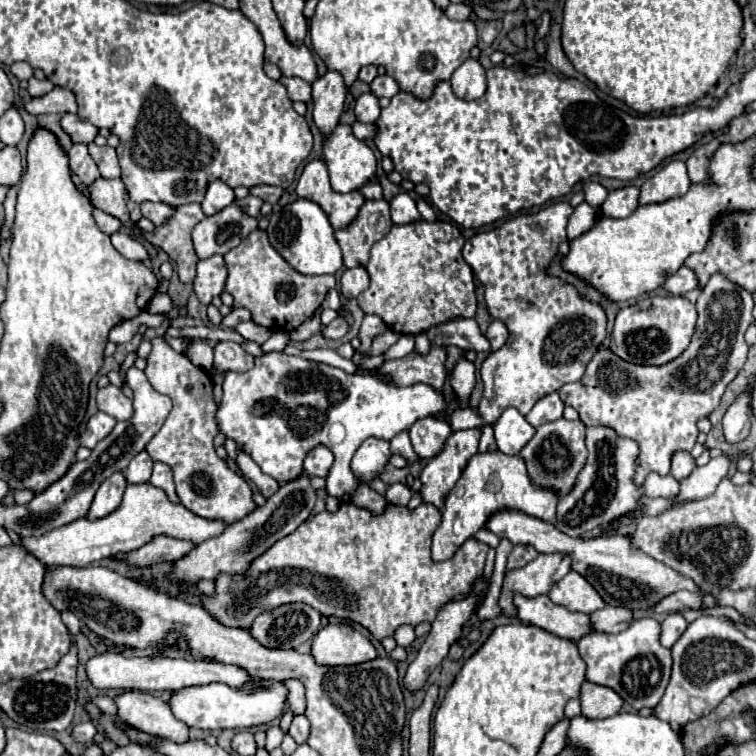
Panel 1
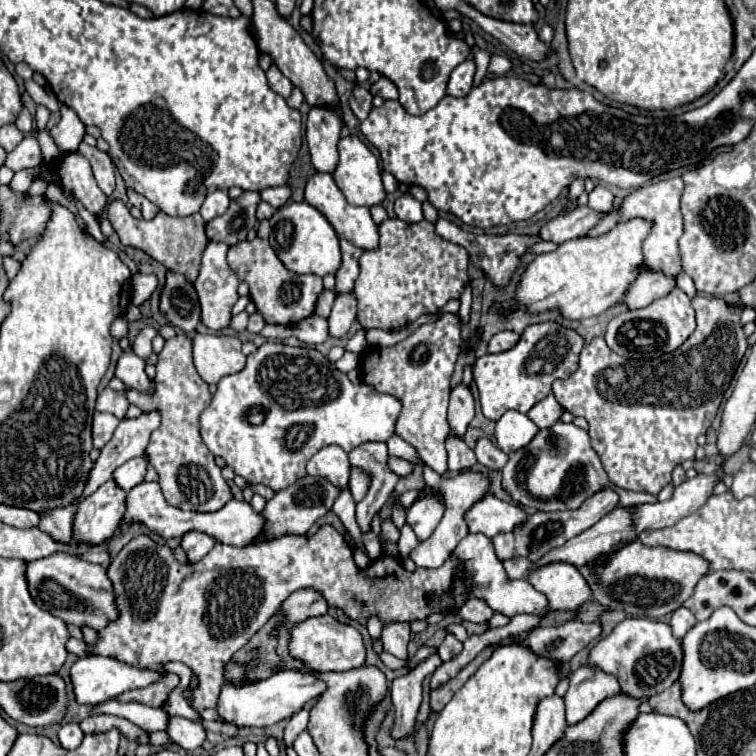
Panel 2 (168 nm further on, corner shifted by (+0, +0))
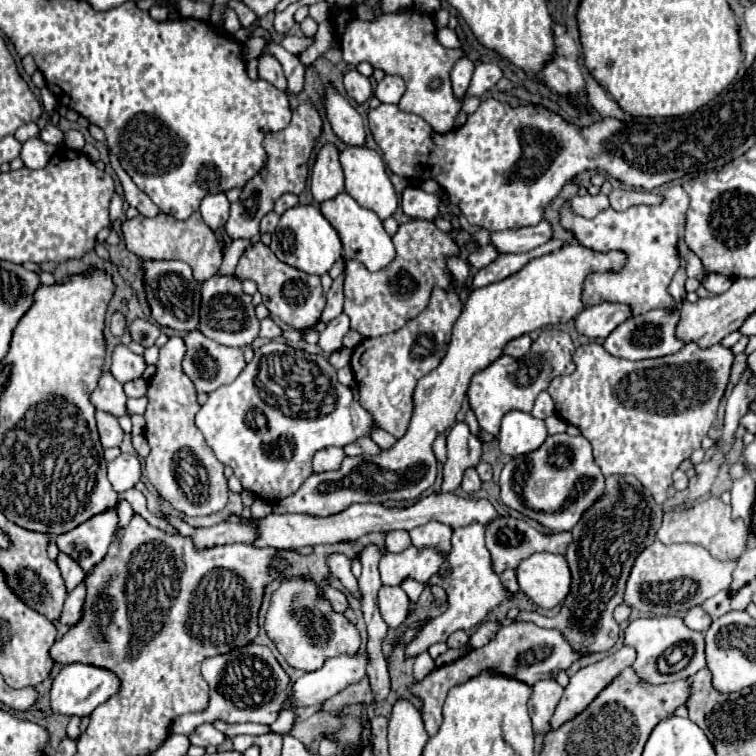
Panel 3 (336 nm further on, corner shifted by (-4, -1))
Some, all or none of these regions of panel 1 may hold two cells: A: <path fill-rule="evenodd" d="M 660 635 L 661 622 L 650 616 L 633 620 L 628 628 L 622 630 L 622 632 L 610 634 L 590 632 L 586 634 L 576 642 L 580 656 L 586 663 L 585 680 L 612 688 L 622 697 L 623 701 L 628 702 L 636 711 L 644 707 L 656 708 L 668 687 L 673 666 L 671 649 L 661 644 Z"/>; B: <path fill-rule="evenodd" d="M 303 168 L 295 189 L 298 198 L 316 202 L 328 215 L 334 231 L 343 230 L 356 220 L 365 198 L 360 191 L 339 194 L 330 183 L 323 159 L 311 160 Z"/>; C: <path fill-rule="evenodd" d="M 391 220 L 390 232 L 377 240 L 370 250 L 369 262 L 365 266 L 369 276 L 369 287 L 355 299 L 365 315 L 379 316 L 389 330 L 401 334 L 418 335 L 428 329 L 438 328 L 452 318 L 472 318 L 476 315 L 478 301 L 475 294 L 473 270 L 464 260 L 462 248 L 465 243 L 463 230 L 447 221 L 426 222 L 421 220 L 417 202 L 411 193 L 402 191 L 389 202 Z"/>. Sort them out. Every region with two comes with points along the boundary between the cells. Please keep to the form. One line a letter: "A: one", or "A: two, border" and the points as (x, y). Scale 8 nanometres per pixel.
A: one
B: one
C: two, border (420, 220), (417, 219), (410, 223), (393, 224)

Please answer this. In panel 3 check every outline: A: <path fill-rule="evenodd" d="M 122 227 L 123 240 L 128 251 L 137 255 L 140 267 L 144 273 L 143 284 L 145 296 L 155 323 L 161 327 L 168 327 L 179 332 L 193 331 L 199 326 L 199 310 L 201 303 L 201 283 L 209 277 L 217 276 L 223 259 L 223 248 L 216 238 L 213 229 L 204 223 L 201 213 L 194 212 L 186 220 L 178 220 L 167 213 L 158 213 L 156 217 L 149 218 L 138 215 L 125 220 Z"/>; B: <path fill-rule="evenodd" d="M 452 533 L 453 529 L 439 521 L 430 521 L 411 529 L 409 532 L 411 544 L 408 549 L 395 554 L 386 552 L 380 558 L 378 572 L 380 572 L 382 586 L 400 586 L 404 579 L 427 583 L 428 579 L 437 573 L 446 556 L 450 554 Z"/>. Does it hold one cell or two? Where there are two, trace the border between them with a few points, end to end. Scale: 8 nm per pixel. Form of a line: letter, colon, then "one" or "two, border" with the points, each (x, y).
A: two, border (140, 260), (183, 260), (191, 268), (192, 276), (200, 284)
B: two, border (410, 544), (422, 548), (433, 548), (445, 557)

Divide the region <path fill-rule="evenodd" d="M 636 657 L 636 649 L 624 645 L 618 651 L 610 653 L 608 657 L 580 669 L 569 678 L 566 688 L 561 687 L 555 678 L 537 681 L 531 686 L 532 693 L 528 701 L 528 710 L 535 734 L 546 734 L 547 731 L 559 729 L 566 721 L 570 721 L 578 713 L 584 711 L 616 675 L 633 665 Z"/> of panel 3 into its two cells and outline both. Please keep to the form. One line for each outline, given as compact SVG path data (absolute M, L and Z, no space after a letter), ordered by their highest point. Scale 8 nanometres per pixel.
M624 645L608 657L572 675L550 719L550 730L559 729L566 721L584 711L616 675L633 665L636 657L636 649Z
M555 678L537 681L531 686L532 693L528 701L528 710L535 734L550 731L550 719L556 710L564 688Z

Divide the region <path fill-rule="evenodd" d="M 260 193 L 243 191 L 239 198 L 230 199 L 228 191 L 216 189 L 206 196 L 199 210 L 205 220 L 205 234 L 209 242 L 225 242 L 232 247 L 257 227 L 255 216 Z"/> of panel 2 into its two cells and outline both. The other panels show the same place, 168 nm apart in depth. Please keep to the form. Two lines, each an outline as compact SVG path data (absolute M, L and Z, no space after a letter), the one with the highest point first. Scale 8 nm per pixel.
M220 189L213 190L211 194L206 196L199 213L203 220L208 222L224 214L230 205L230 201L231 199L228 195L228 191Z
M243 191L239 198L231 199L224 214L205 222L205 234L209 242L225 242L232 247L248 236L248 230L257 227L255 216L260 193Z

